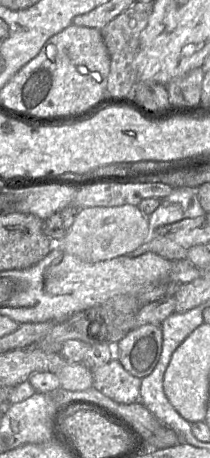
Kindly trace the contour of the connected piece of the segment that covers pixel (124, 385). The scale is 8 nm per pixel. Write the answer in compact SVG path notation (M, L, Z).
M118 359L92 369L93 388L121 404L140 401L141 379L124 369Z

